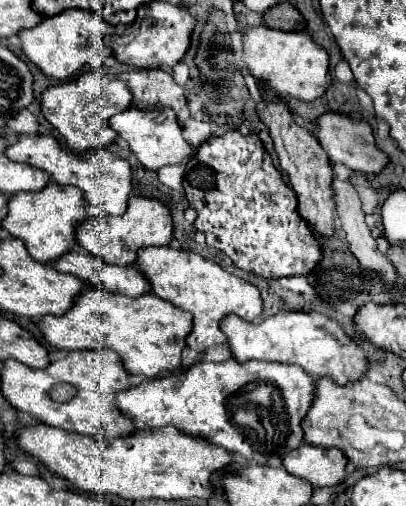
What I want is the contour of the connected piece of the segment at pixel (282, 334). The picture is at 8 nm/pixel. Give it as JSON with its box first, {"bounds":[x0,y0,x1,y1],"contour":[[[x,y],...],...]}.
{"bounds":[221,311,371,385],"contour":[[[281,311],[259,323],[245,323],[243,319],[229,315],[221,323],[221,331],[227,335],[237,361],[259,359],[295,363],[315,379],[331,377],[335,383],[341,385],[363,379],[371,365],[363,347],[351,335],[347,335],[335,319],[317,311]]]}

